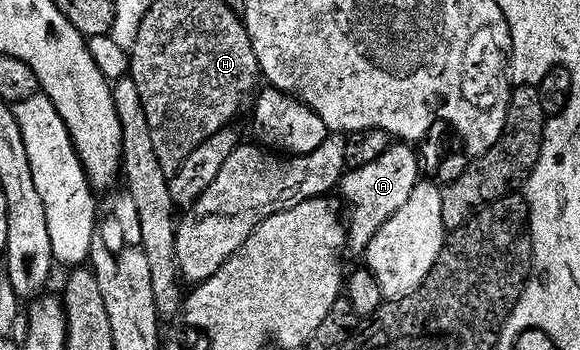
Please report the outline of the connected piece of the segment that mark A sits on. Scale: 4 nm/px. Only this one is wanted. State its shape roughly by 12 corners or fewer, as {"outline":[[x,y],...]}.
{"outline":[[395,143],[341,179],[350,250],[420,186],[418,152]]}

